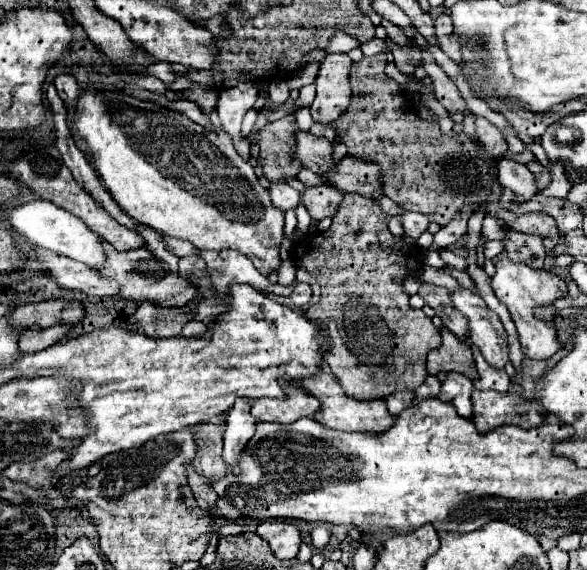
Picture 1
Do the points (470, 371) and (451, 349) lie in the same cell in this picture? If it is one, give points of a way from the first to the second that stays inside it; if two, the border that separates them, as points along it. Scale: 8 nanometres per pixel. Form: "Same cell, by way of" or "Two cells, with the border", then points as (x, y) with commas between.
Same cell, by way of (463, 359)

